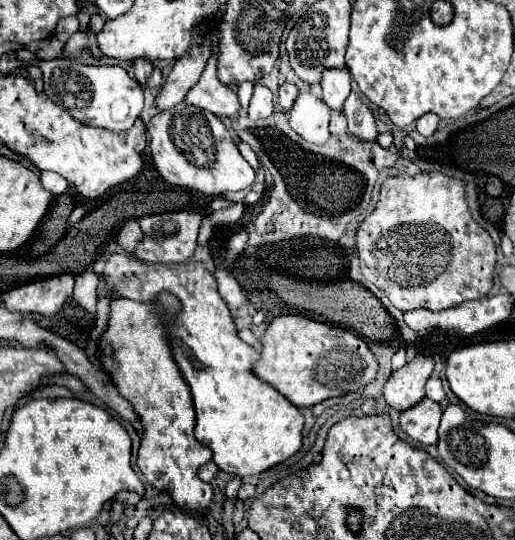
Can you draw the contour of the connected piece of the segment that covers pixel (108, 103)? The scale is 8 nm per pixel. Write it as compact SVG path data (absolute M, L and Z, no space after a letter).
M18 50L16 56L20 62L30 62L42 70L44 94L48 94L48 98L52 98L52 102L56 102L60 108L68 110L68 114L72 114L72 118L78 122L108 128L110 132L120 134L132 128L134 120L144 108L144 94L140 84L132 80L120 66L86 66L72 58L40 60L28 50Z

